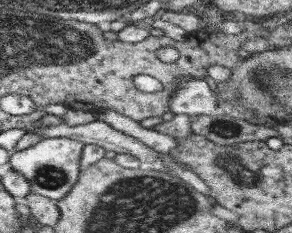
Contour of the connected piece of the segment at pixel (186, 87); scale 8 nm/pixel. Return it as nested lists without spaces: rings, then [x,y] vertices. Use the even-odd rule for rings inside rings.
[[[181,80],[169,105],[173,114],[187,113],[191,118],[220,112],[219,101],[205,80]]]

